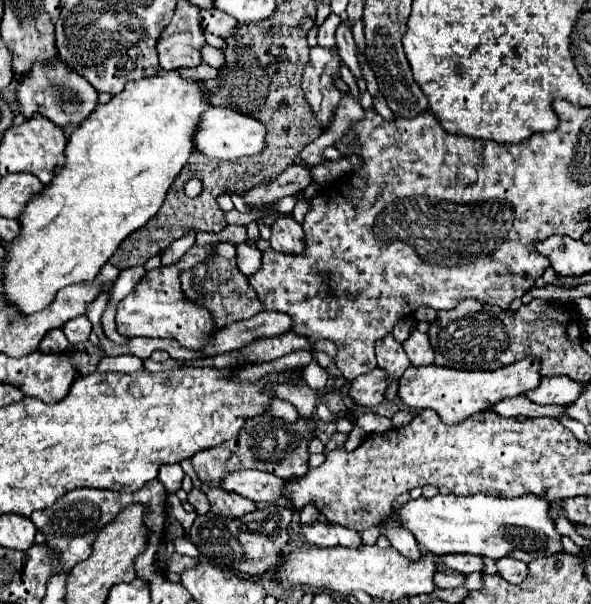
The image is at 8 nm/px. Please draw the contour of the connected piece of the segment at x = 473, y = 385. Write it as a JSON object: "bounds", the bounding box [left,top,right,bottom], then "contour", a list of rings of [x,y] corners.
{"bounds":[399,357,541,425],"contour":[[[537,357],[519,359],[507,367],[499,367],[495,371],[459,371],[451,367],[407,367],[399,379],[399,397],[407,407],[417,409],[433,409],[439,413],[443,423],[457,425],[477,415],[481,411],[489,411],[495,403],[523,395],[531,389],[537,389],[541,381],[541,361]]]}

